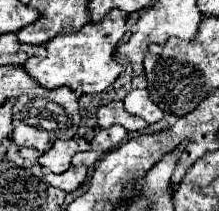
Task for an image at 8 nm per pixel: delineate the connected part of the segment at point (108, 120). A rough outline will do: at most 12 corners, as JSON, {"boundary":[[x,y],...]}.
{"boundary":[[122,100],[98,108],[98,124],[134,132],[148,126],[124,108]]}

